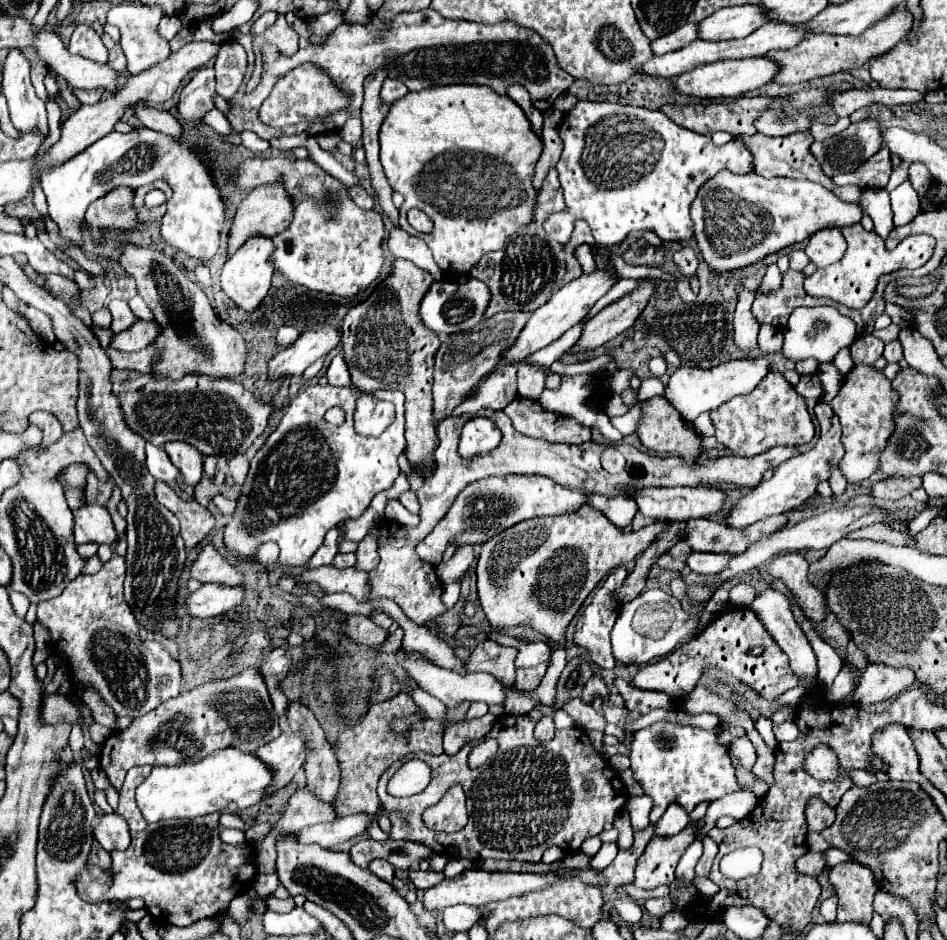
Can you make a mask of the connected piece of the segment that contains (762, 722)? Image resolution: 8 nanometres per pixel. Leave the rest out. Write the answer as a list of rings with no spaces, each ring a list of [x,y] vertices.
[[[760,718],[756,722],[757,731],[761,734],[764,742],[766,745],[774,750],[778,744],[777,740],[775,739],[773,730],[772,730],[772,722],[769,718]]]

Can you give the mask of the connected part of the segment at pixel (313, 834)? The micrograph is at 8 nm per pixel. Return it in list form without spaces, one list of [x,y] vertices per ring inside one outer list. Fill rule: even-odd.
[[[357,814],[357,816],[345,816],[337,818],[327,824],[315,824],[309,828],[303,828],[295,834],[297,842],[301,844],[319,844],[321,848],[331,848],[335,844],[341,844],[345,840],[357,838],[367,832],[367,824],[371,820],[377,820],[377,814]]]

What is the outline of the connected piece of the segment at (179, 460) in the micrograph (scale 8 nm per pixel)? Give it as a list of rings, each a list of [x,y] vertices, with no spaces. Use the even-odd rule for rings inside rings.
[[[165,444],[165,452],[169,454],[173,466],[179,468],[185,486],[197,486],[203,476],[203,458],[197,448],[189,448],[189,444]]]

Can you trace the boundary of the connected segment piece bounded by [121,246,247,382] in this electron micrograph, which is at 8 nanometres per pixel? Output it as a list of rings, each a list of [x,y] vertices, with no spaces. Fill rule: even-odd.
[[[125,246],[121,268],[137,280],[141,298],[153,312],[155,322],[161,326],[161,334],[151,344],[155,350],[159,350],[159,358],[151,368],[153,376],[171,378],[177,382],[187,374],[231,380],[243,374],[247,358],[245,338],[235,328],[219,320],[205,292],[193,280],[189,280],[169,256],[149,248]]]

